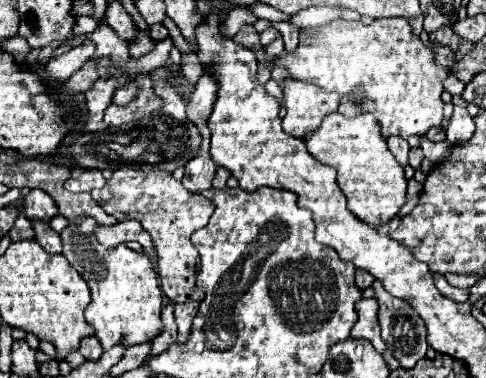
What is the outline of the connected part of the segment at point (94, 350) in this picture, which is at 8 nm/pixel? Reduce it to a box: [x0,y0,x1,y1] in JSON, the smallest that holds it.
[78,336,104,360]

